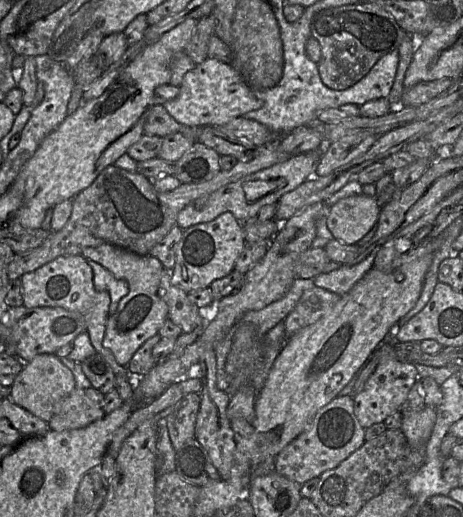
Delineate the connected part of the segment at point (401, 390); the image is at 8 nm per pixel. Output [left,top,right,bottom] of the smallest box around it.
[353,342,419,429]

